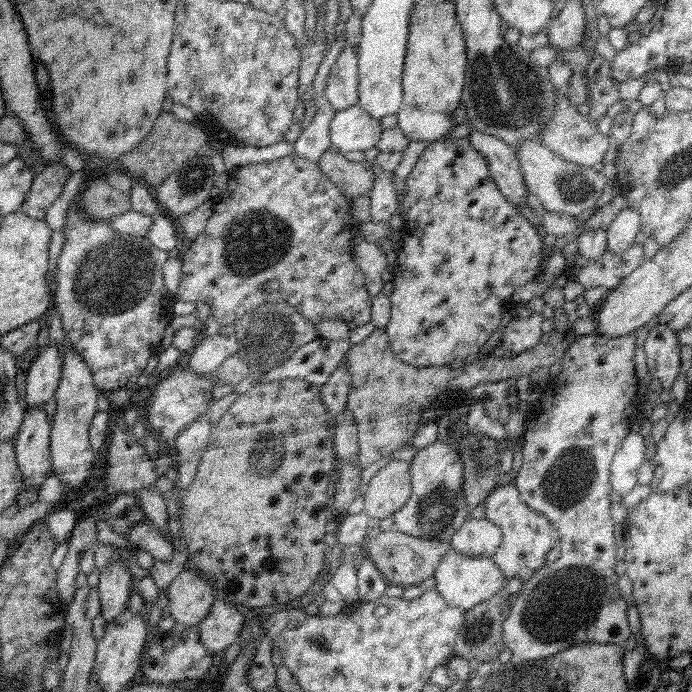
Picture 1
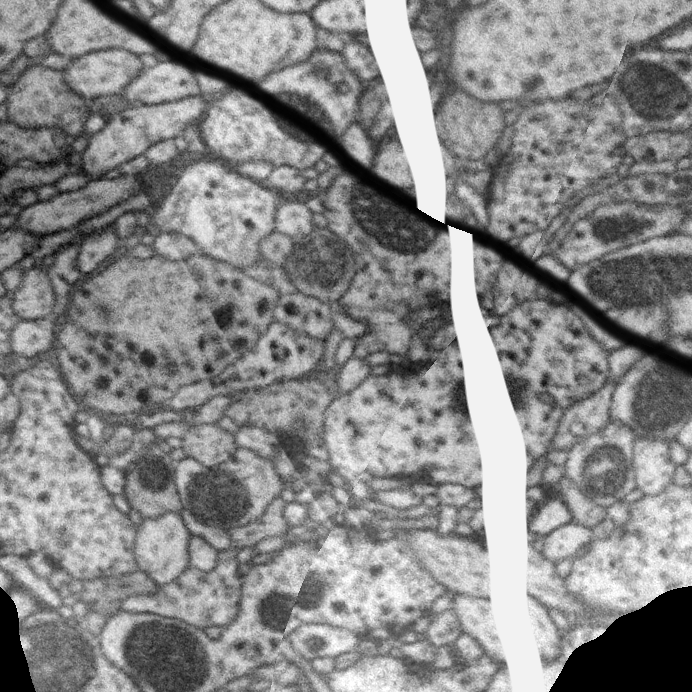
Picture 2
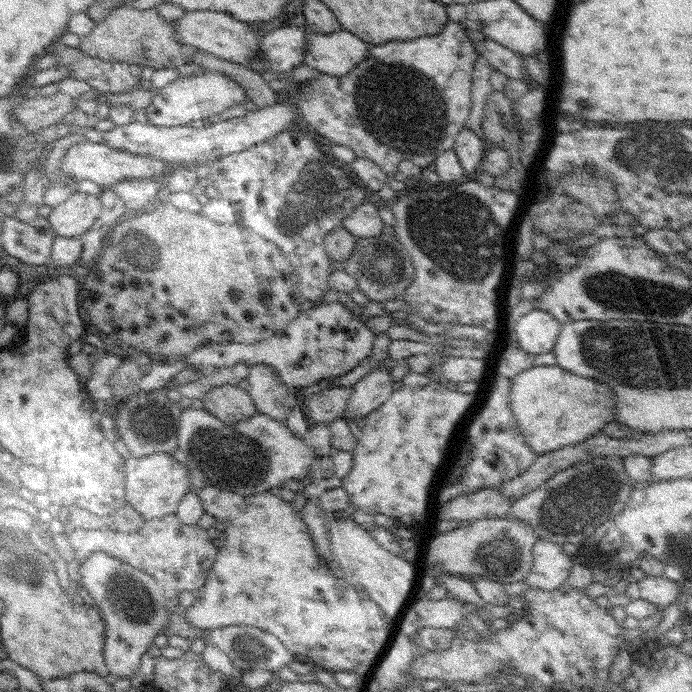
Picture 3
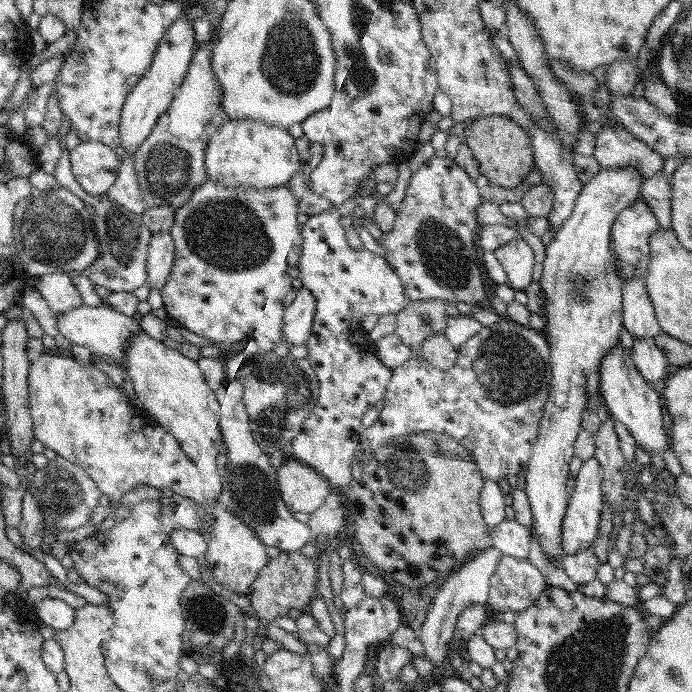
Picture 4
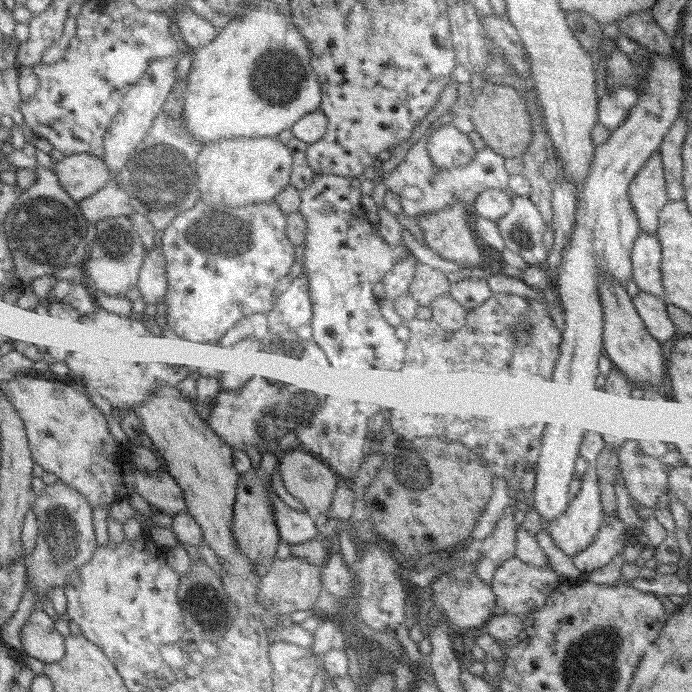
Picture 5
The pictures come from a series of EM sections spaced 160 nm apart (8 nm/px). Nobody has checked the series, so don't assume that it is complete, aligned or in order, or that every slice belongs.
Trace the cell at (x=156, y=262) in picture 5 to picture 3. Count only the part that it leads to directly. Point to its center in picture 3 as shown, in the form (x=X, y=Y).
(x=483, y=504)

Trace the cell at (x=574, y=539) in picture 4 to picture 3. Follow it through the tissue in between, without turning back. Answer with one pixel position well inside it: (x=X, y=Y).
(x=201, y=96)

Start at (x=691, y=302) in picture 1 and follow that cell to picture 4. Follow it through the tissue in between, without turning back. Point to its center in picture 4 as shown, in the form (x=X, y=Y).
(x=102, y=331)

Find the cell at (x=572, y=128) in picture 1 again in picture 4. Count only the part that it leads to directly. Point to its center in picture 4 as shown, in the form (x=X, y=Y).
(x=95, y=166)

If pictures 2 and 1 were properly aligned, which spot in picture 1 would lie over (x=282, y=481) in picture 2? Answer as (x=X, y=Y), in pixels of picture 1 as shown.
(x=448, y=427)

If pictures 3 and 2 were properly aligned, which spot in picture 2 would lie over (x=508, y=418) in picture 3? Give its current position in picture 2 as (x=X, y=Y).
(x=568, y=344)

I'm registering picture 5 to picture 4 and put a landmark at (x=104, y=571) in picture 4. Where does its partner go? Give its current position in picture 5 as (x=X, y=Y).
(x=95, y=599)

